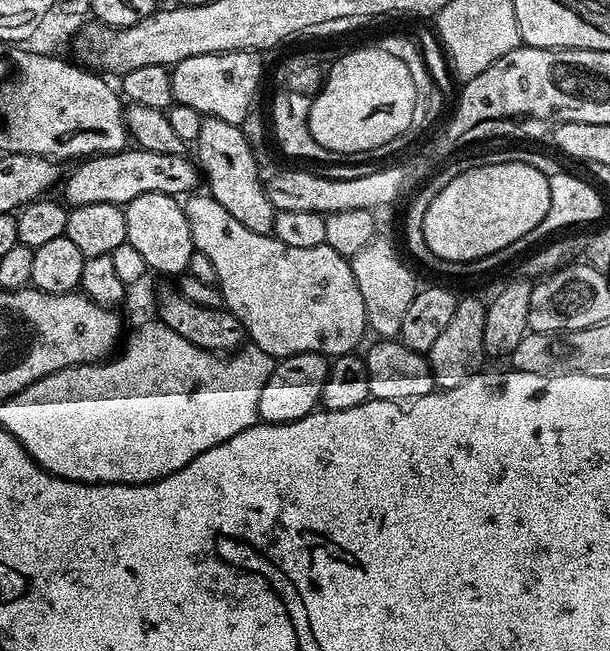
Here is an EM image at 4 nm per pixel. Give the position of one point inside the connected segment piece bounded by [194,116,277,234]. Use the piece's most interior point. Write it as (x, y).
(225, 159)

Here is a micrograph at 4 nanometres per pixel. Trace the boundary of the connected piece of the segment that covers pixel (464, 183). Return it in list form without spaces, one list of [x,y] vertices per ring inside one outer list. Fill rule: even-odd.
[[[506,162],[504,165],[478,166],[458,174],[440,194],[433,198],[424,210],[424,238],[438,259],[456,263],[485,258],[508,248],[512,243],[521,243],[546,217],[550,209],[549,177],[543,176],[534,166],[522,162]]]

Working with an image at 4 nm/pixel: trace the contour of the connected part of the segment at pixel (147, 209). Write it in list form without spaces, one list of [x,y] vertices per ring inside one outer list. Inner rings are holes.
[[[142,194],[126,205],[124,217],[128,235],[126,243],[134,246],[134,250],[138,250],[142,258],[146,258],[149,270],[173,278],[187,273],[190,254],[194,249],[190,226],[186,222],[186,214],[177,197],[166,194]]]

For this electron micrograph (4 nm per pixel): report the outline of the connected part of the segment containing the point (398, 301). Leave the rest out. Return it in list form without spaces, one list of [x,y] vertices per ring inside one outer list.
[[[383,236],[371,240],[363,250],[351,257],[350,263],[362,293],[364,309],[367,310],[369,329],[374,330],[381,339],[395,339],[399,335],[403,316],[418,291],[413,272]]]

